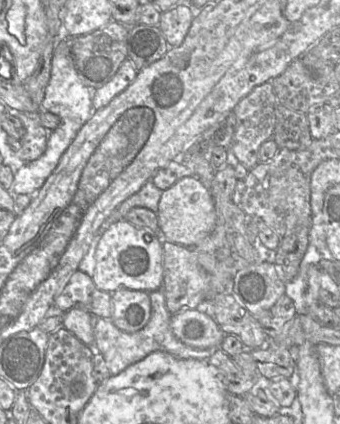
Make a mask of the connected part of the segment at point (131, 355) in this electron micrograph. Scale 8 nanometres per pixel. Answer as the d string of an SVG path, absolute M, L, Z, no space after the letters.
M162 288L150 292L151 317L144 328L134 333L119 330L110 319L97 318L94 327L94 349L106 362L111 376L118 375L130 365L156 351L167 352L180 359L208 360L216 349L192 348L175 337L171 329L171 314L167 309Z

